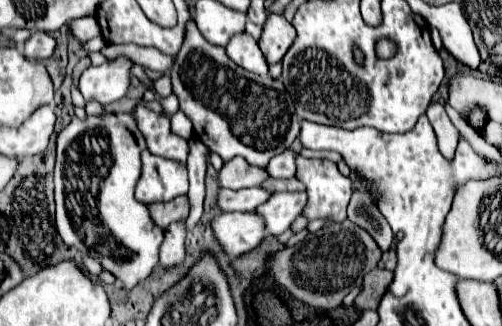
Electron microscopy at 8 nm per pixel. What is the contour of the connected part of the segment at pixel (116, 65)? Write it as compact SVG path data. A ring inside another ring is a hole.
M118 57L112 61L106 61L98 67L88 67L78 83L78 89L82 91L86 101L98 101L98 103L112 103L122 97L126 97L130 79L132 79L132 61L128 57Z

